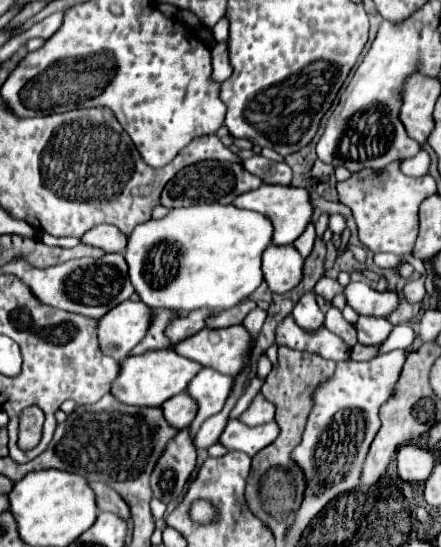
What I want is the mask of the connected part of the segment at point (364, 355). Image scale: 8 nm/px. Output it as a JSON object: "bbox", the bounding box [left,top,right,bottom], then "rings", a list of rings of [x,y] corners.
{"bbox":[350,344,381,361],"rings":[[[381,344],[375,347],[365,347],[365,345],[355,345],[350,352],[350,358],[356,361],[368,361],[377,356]]]}

